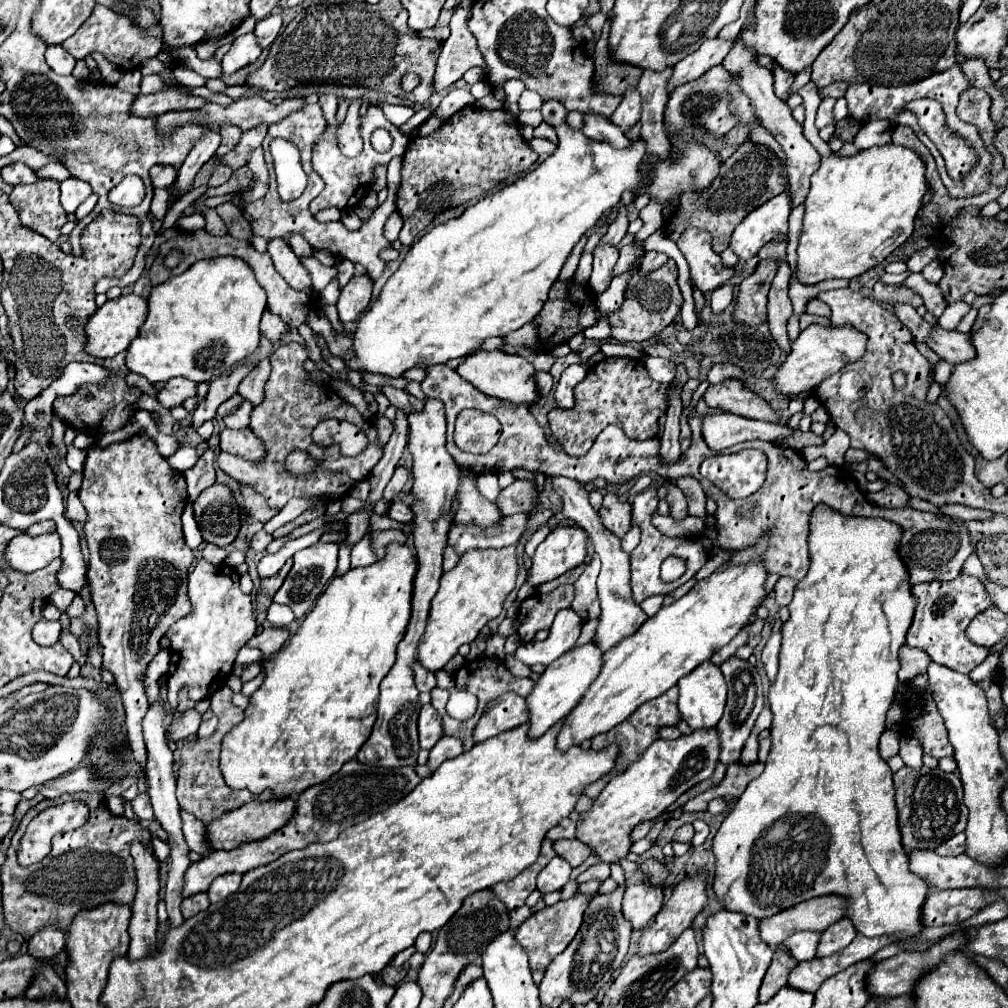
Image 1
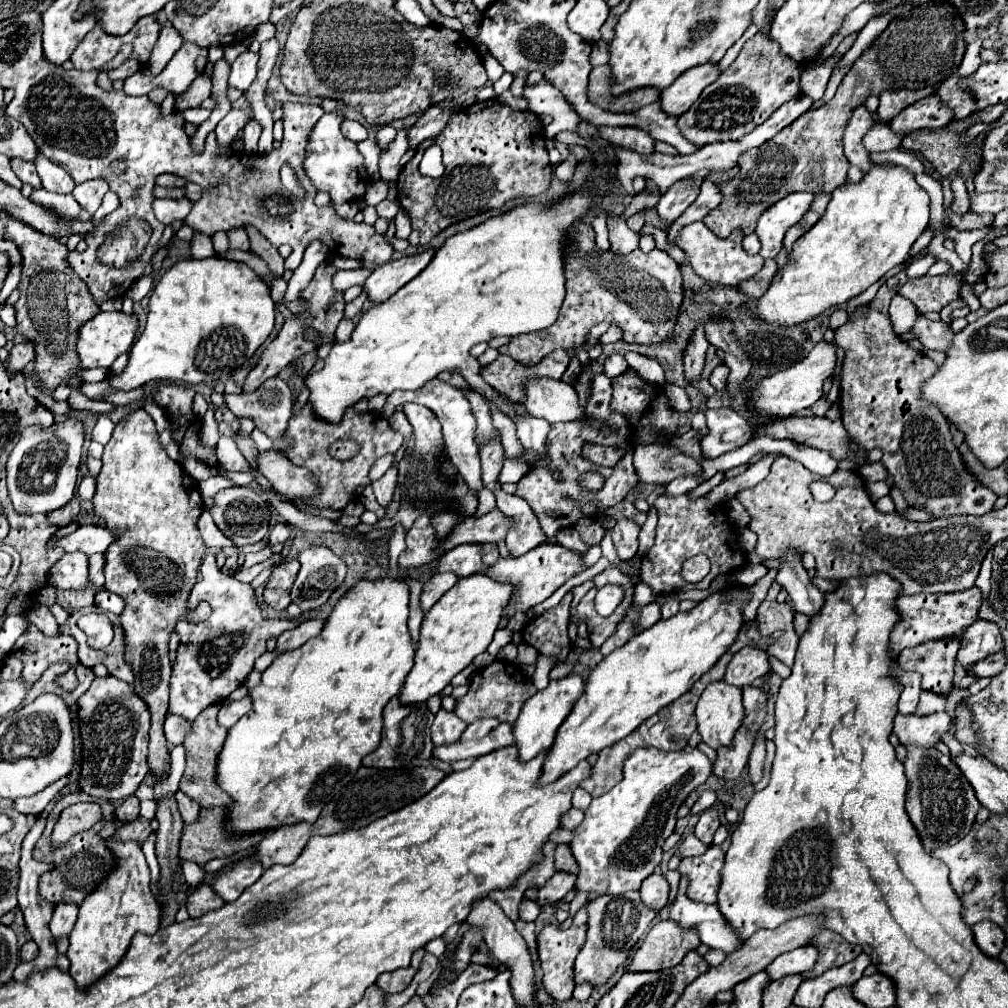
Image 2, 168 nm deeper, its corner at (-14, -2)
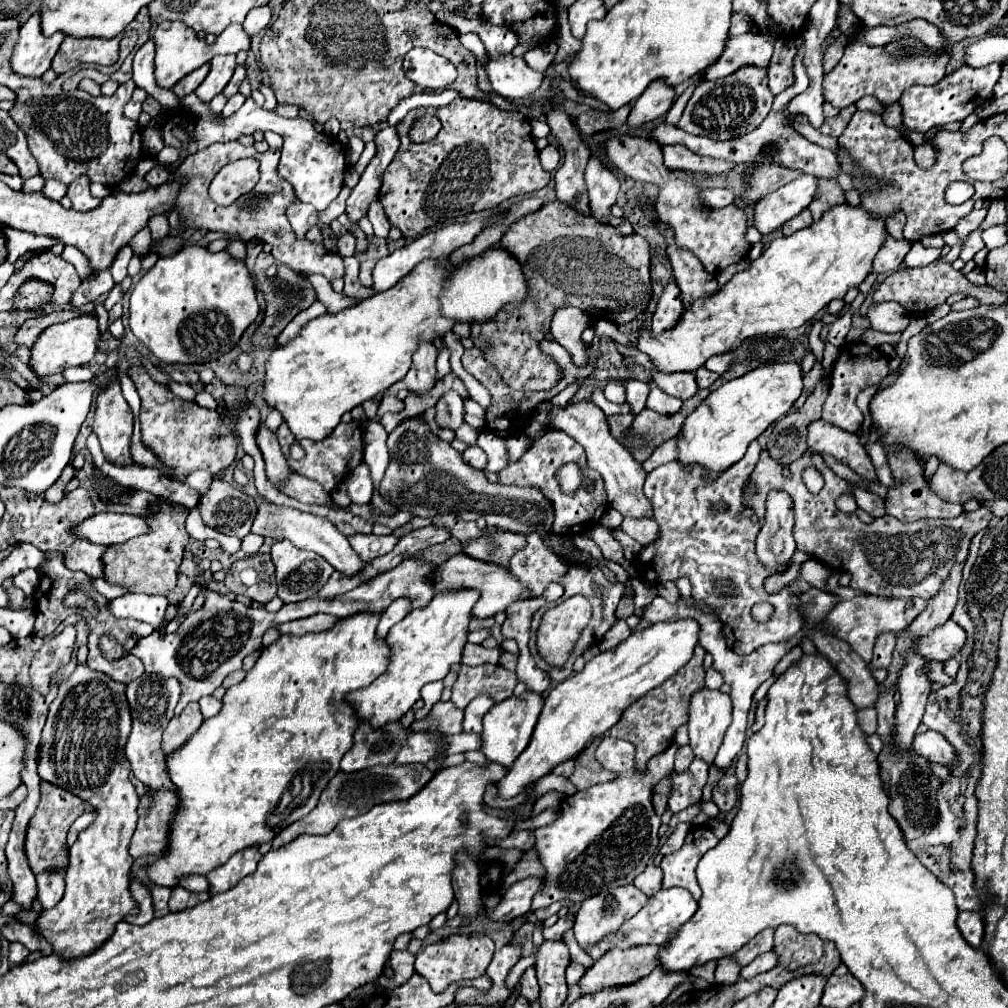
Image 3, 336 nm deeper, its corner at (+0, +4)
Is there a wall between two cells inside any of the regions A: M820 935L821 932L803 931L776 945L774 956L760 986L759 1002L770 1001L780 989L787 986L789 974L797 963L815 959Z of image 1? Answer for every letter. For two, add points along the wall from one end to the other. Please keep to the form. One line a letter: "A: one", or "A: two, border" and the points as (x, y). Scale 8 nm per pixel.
A: two, border (775, 950), (781, 947), (797, 962)

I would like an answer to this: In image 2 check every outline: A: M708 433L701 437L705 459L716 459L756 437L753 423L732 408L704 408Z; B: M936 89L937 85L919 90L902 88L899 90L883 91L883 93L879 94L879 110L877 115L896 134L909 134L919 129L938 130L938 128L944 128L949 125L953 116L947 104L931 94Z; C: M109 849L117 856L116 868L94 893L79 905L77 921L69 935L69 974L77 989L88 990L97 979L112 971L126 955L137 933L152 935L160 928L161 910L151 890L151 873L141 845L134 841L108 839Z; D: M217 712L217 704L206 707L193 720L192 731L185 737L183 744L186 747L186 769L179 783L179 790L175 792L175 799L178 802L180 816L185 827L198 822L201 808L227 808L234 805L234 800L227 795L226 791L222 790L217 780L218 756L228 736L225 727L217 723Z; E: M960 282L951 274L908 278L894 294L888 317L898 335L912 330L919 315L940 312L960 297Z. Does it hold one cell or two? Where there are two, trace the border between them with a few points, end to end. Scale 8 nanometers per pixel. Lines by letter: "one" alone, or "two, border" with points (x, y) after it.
A: one
B: two, border (930, 94), (902, 108), (888, 123)
C: one
D: two, border (179, 790), (187, 794), (201, 807)
E: two, border (897, 292), (905, 296), (920, 313)

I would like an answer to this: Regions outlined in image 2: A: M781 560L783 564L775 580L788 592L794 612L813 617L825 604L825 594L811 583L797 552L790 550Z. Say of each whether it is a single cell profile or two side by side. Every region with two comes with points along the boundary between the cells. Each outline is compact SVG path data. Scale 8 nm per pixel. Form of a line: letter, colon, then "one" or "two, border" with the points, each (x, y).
A: one

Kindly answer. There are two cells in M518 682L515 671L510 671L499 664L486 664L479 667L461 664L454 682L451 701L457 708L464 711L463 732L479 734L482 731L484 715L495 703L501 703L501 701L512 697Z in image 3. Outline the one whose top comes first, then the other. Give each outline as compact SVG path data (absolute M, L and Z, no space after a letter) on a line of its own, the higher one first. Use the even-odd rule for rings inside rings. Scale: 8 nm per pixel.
M461 664L454 682L451 701L462 710L482 694L487 694L493 702L501 703L513 696L517 677L502 665L486 664L470 667Z
M487 694L475 697L464 709L463 732L479 734L482 731L484 715L494 706L492 698Z

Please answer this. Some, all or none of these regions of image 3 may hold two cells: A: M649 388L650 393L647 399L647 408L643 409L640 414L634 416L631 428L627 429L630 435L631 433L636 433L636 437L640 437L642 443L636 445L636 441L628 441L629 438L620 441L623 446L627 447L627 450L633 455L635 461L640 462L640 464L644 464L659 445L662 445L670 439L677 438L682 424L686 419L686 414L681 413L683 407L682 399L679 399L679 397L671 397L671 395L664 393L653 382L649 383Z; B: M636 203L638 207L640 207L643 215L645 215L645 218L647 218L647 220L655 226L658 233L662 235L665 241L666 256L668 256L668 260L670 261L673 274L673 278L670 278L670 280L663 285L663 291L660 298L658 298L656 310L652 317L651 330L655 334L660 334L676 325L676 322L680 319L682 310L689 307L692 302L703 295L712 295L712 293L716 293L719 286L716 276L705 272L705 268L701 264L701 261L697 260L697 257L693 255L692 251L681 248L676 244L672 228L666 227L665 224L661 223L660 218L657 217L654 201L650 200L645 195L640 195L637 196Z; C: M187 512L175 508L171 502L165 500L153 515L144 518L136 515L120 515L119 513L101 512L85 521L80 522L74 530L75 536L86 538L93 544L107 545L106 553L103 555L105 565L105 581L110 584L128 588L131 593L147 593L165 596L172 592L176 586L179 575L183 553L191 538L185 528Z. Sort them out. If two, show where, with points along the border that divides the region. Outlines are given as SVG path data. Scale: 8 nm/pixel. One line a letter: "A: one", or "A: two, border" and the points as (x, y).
A: two, border (646, 408), (664, 414), (680, 412)
B: two, border (673, 277), (680, 292), (681, 303), (685, 307)
C: two, border (147, 518), (147, 532), (109, 546)

